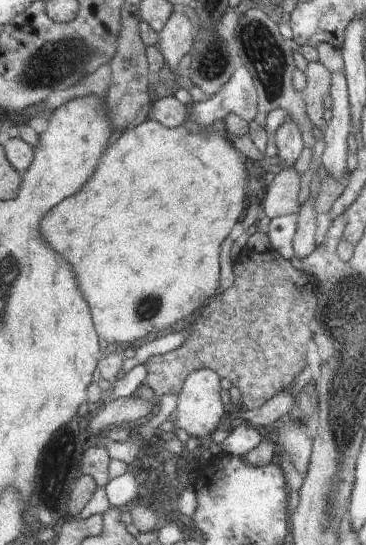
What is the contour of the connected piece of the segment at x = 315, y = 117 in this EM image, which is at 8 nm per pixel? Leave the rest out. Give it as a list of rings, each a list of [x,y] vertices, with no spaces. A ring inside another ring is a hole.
[[[307,62],[304,69],[306,87],[303,89],[305,110],[310,123],[321,132],[327,126],[322,119],[324,107],[322,99],[328,95],[331,83],[331,72],[320,62]]]

